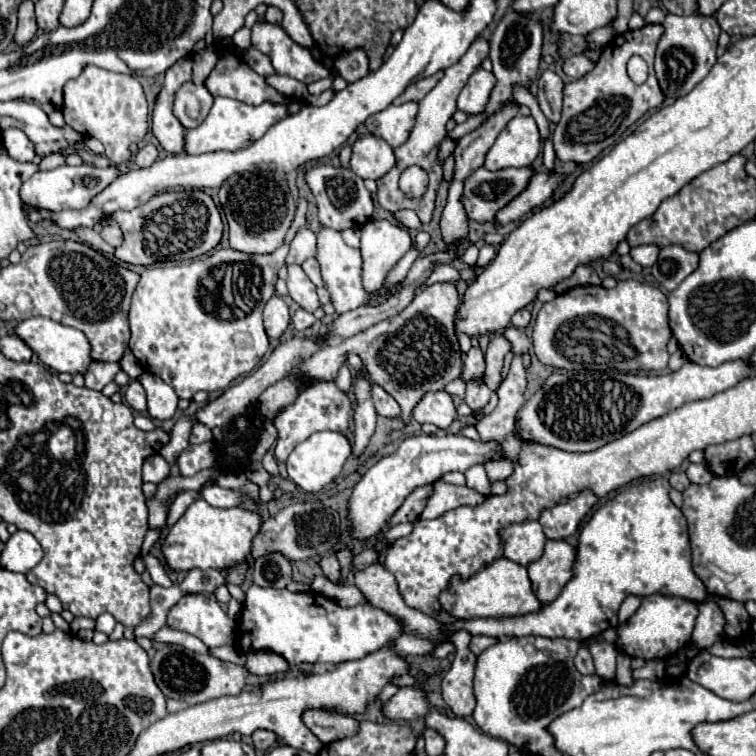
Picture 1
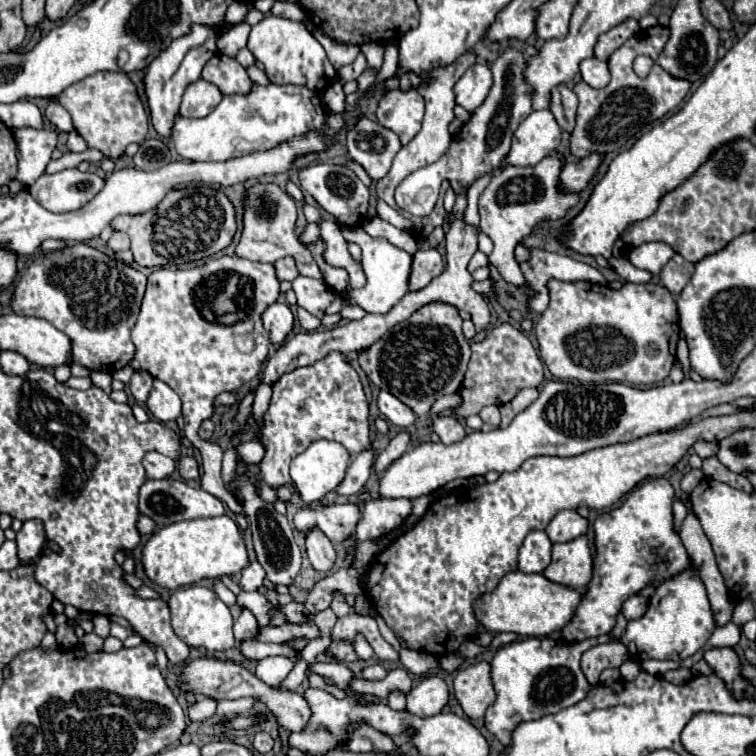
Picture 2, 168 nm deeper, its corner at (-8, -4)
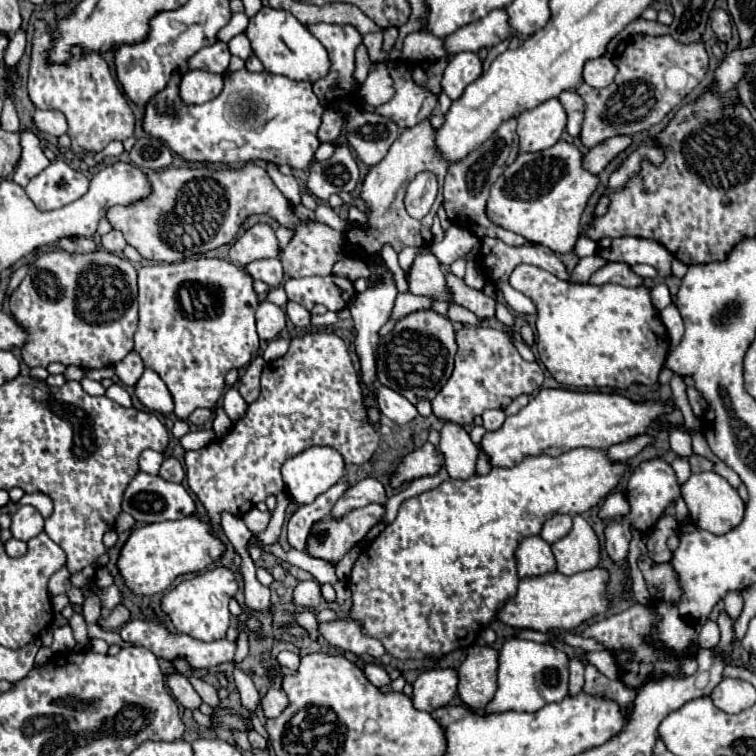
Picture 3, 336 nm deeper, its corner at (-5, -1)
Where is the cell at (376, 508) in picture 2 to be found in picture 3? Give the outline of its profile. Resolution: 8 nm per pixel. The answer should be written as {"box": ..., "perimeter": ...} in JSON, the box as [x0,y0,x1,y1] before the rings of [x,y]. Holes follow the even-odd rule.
{"box":[305,505,385,565],"perimeter":[[[367,505],[345,513],[341,519],[325,517],[317,521],[311,527],[305,553],[337,565],[337,561],[381,521],[383,513],[385,509],[381,505]]]}

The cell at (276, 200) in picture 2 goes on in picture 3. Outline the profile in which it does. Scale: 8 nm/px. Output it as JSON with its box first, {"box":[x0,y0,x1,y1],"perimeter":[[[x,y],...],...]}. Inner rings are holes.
{"box":[229,225,279,265],"perimeter":[[[255,225],[251,229],[247,229],[231,247],[229,251],[231,261],[239,263],[239,265],[247,265],[251,261],[257,259],[265,259],[265,257],[279,257],[279,247],[277,247],[277,239],[275,233],[269,225]]]}

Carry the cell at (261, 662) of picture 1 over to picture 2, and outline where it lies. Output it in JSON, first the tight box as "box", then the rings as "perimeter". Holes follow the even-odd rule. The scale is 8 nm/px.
{"box":[256,656,294,686],"perimeter":[[[268,656],[258,662],[256,676],[264,680],[268,686],[278,686],[294,668],[294,662],[286,656]]]}

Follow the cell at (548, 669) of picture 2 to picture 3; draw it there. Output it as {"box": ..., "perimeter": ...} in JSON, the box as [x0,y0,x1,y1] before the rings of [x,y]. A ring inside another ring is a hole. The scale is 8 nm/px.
{"box":[485,637,569,711],"perimeter":[[[513,637],[499,651],[499,689],[485,711],[539,711],[547,703],[557,703],[567,697],[567,679],[569,659],[559,647]]]}

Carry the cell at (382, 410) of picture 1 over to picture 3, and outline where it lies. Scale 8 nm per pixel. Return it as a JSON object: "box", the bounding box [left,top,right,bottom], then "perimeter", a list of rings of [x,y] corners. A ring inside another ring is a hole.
{"box":[377,385,419,423],"perimeter":[[[377,385],[377,405],[379,411],[395,423],[409,423],[419,415],[415,405],[411,405],[401,393],[383,385]]]}

